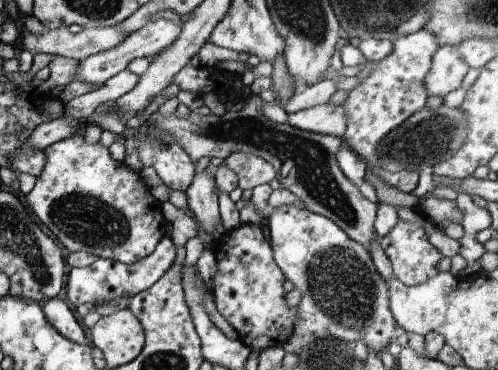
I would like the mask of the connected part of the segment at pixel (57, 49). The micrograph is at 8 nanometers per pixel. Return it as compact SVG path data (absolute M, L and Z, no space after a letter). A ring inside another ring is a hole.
M121 25L105 28L84 28L79 33L72 33L66 26L62 26L58 29L46 29L40 34L29 32L28 35L22 37L21 45L23 45L24 50L28 50L32 54L51 53L81 62L88 56L99 54L101 51L118 45L128 35L130 34L127 34L121 29Z

